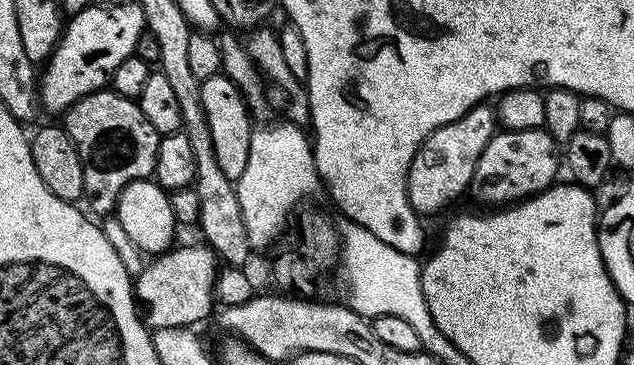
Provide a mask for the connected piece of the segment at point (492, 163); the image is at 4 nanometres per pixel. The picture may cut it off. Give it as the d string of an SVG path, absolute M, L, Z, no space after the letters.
M545 128L532 130L495 131L494 137L484 146L484 154L476 162L474 180L468 189L482 206L509 206L520 200L527 200L537 192L551 187L555 183L558 168L560 172L560 152L556 142Z

